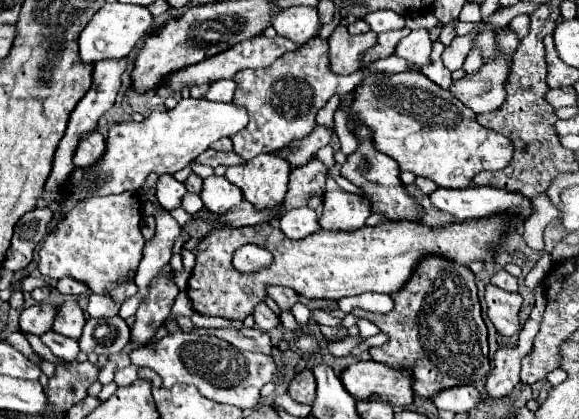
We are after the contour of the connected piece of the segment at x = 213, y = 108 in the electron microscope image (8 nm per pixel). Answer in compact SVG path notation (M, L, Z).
M186 98L176 104L174 110L154 110L142 122L118 122L112 124L106 138L106 154L90 168L74 168L74 174L66 180L60 192L44 192L46 206L60 202L82 202L90 196L108 196L122 192L138 192L148 174L174 174L188 166L198 154L210 148L212 142L240 132L248 122L248 112L232 102L208 102Z

